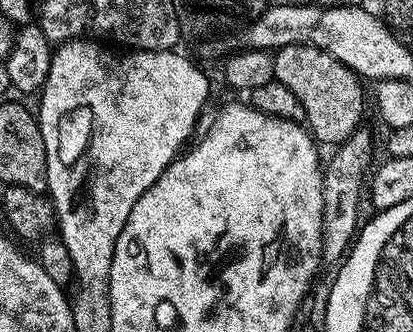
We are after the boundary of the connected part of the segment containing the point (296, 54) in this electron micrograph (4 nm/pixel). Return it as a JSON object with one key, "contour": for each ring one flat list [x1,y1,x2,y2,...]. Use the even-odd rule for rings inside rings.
{"contour":[[289,45,274,52,274,82,285,85,305,109,305,123,320,144,344,143,360,130,363,119,363,87,358,75,337,57,309,45]]}

